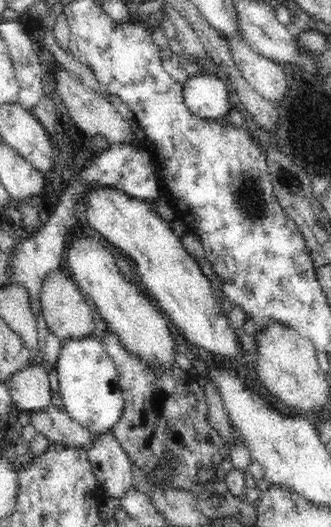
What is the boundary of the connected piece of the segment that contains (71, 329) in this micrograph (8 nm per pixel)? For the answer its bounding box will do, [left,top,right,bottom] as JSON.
[42,271,95,344]

